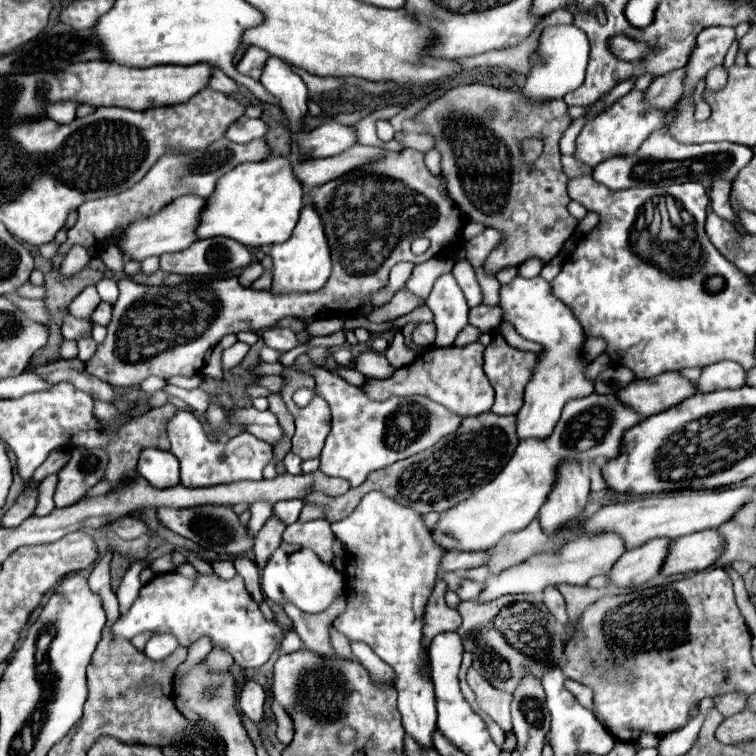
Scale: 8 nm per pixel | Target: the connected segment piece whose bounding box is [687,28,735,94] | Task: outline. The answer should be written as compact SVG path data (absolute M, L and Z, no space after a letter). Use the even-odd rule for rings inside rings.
M707 28L697 36L695 52L687 64L687 94L691 94L701 78L713 68L723 64L729 46L735 40L733 28Z

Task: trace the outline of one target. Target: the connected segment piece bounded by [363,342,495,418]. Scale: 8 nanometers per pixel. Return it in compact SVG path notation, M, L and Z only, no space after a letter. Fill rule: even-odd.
M473 342L467 346L447 346L447 348L429 348L421 356L415 358L409 366L395 370L393 376L377 380L371 378L365 384L365 392L373 400L387 400L391 396L425 396L447 410L459 414L461 418L479 416L493 406L493 386L489 384L483 372L483 350L481 342Z

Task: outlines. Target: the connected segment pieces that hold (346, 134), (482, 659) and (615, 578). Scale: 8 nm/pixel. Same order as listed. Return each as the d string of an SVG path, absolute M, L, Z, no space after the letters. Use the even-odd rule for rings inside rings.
M333 120L325 122L323 126L311 132L299 134L299 148L303 150L303 154L311 158L337 156L355 144L357 144L355 130L351 126L343 126Z
M507 594L491 602L467 600L459 604L459 614L463 616L463 624L457 634L465 650L473 654L473 668L499 690L513 694L527 672L543 678L543 672L551 664L561 662L563 642L557 634L557 620L535 594Z
M653 538L639 548L627 550L609 574L611 584L619 588L631 588L651 580L661 572L663 562L669 554L669 544L669 538Z

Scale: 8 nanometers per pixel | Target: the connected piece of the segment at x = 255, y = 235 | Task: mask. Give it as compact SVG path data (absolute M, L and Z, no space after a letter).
M271 156L261 162L245 162L219 180L213 196L209 196L203 210L197 236L225 236L241 242L247 248L279 244L291 238L301 208L303 184L295 178L289 158Z

